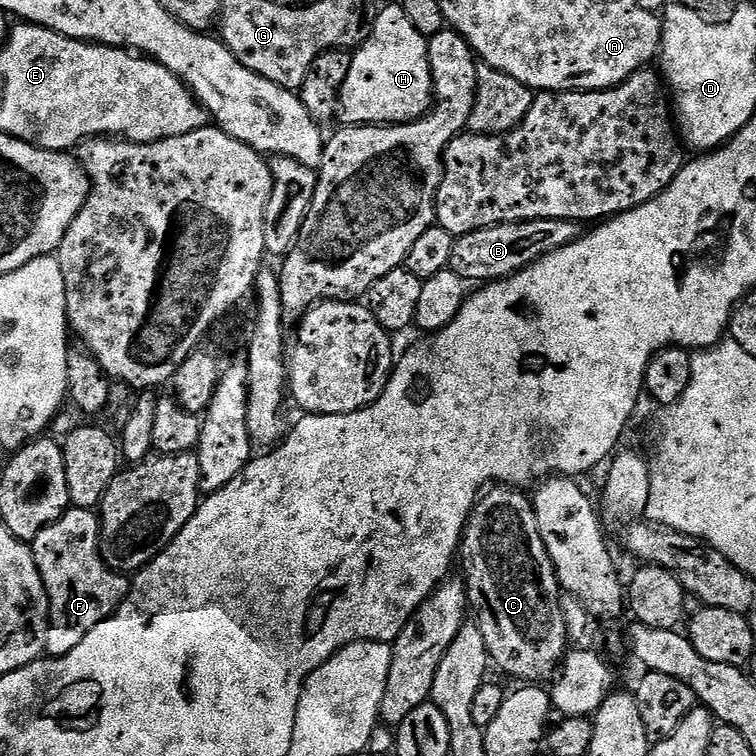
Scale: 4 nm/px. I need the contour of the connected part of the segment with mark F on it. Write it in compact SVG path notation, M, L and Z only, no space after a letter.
M69 507L67 512L58 518L58 522L50 522L38 534L38 538L30 541L32 557L38 566L38 574L46 586L48 595L48 637L46 652L49 657L65 656L106 618L110 618L118 610L118 606L126 597L130 580L123 572L111 568L100 553L100 518L93 509Z

